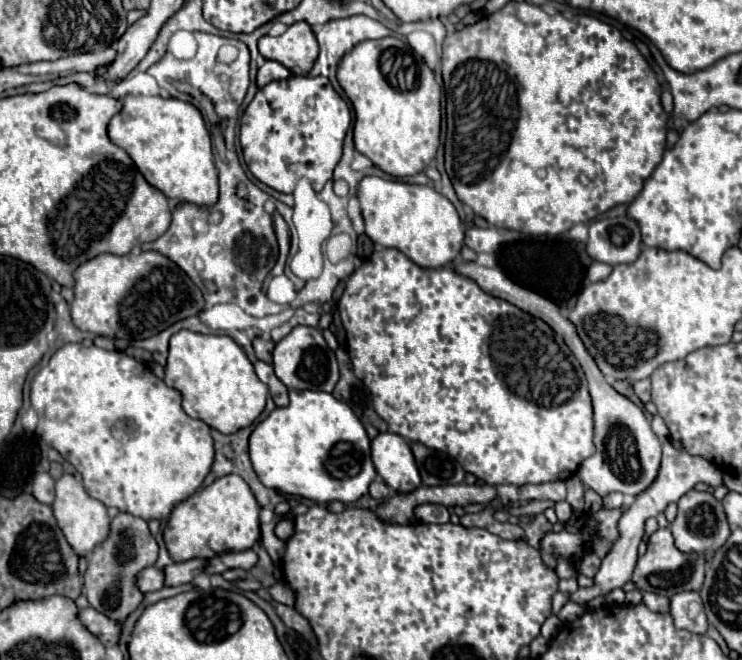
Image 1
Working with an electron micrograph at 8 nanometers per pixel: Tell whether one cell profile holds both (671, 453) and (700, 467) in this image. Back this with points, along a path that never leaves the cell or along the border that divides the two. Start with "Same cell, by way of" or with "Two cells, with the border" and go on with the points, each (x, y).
Same cell, by way of (687, 462)

